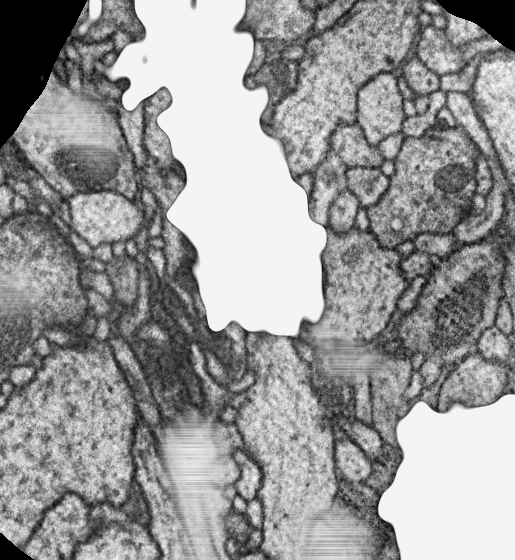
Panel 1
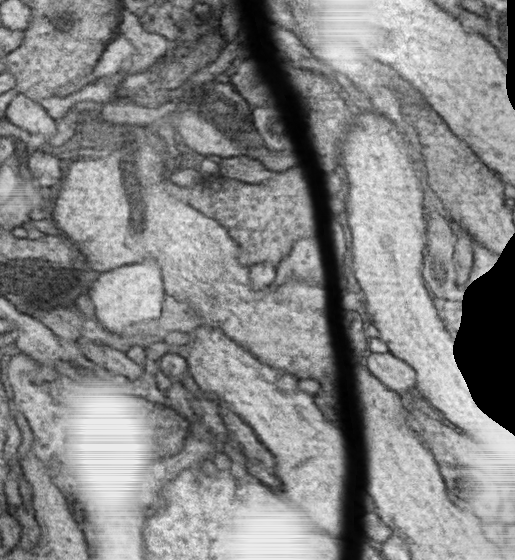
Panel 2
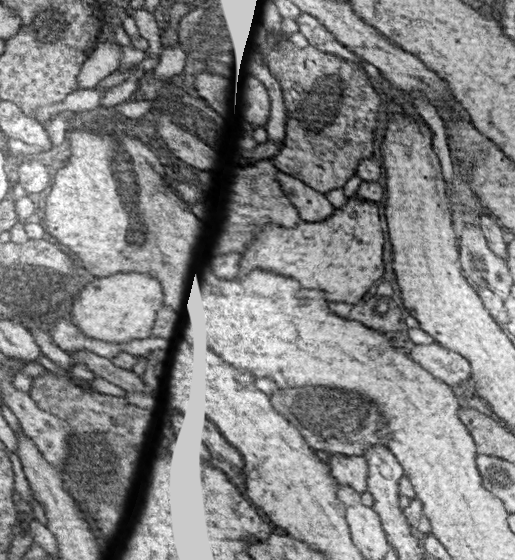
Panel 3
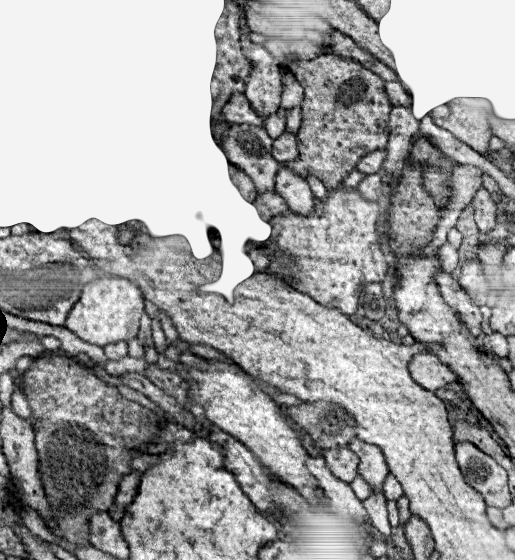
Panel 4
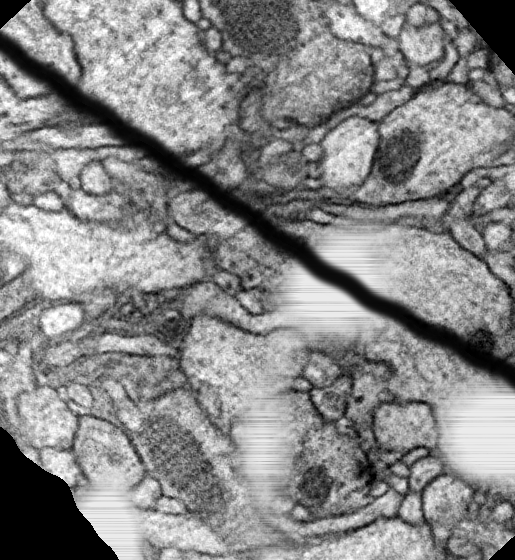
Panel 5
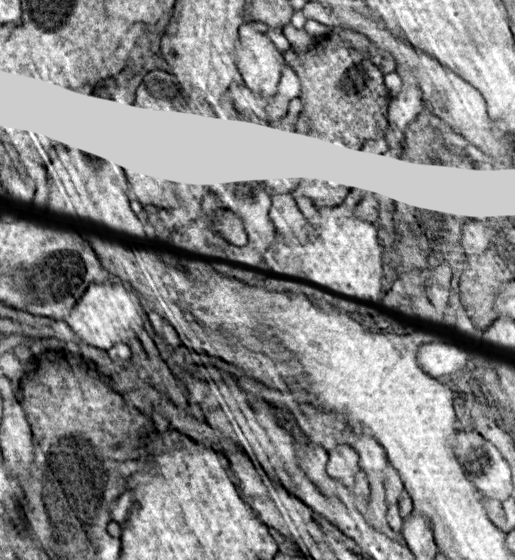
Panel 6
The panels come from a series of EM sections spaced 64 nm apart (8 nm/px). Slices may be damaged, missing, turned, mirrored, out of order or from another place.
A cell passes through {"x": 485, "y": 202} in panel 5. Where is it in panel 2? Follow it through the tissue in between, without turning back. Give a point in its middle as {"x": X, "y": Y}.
{"x": 45, "y": 168}

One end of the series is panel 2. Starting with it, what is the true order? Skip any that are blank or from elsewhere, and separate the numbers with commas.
2, 3, 4, 6, 1, 5

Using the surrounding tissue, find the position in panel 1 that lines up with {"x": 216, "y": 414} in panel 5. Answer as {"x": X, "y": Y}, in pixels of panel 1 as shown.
{"x": 408, "y": 292}

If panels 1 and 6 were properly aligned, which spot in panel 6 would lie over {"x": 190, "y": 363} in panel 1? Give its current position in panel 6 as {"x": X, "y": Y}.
{"x": 251, "y": 393}

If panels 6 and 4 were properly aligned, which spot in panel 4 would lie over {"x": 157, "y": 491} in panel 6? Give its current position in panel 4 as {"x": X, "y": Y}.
{"x": 156, "y": 477}

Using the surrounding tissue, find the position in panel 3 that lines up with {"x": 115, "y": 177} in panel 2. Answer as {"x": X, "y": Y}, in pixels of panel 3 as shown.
{"x": 109, "y": 185}

